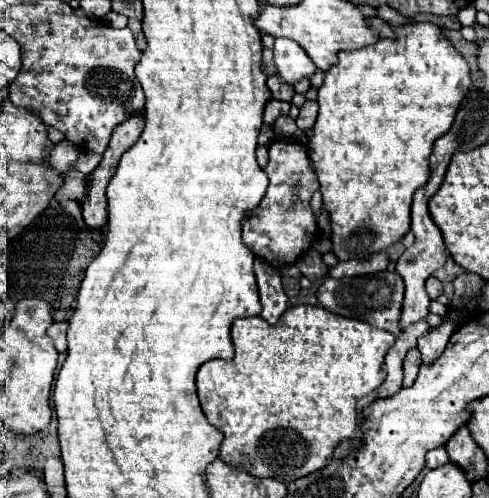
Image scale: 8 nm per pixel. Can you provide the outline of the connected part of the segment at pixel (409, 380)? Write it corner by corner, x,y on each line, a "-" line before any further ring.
413,348
413,350
409,350
409,354
405,356
405,362
403,362
403,370
405,370
403,386
411,386
415,382
419,366
421,366
421,354
417,348

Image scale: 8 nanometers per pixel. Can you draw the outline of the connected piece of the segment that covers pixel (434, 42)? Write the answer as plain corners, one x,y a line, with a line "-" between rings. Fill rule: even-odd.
415,22
409,26
399,26
395,28
397,32
397,40
389,40
389,38
381,38
371,46
359,48
359,50
349,50
349,52
341,52
337,64
333,64
327,72
325,72
325,80
319,88
319,116
317,122
313,126
313,134
309,138
309,154
315,166
315,174
317,180
321,184
321,194
323,194
323,208
329,212
329,220
331,220
331,228
333,228
333,254
337,256
337,260
365,260
371,254
389,248
391,244
399,242
407,232
409,232
409,214
411,214
411,200
417,188
425,186
427,178
429,178
429,156
433,152
433,142
437,138
441,138
441,134
449,132
453,118
457,114
457,108
461,104
461,100
467,96
469,88
471,88
471,78
469,78
469,66
465,62
465,58
451,46
451,42
441,34
439,26
431,24
431,22

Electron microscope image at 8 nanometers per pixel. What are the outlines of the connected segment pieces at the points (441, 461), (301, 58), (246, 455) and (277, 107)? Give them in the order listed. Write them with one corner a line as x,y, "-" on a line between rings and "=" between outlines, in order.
443,446
427,452
427,468
429,468
429,470
439,468
439,466
445,466
447,462
449,462
449,456
447,456
447,452
445,452
=
275,38
273,52
277,74
289,84
295,84
301,78
311,78
317,70
317,66
309,60
305,50
289,38
=
293,306
279,318
279,322
275,326
269,326
261,316
237,318
233,322
233,326
231,326
231,338
233,338
235,358
233,360
209,360
197,372
197,394
199,394
201,408
203,408
205,416
207,416
207,420
217,430
221,430
221,434
223,434
219,456
229,466
239,466
239,470
245,470
245,472
249,472
249,474
253,474
257,478
277,478
281,482
291,482
291,480
303,478
303,476
323,468
329,462
329,458
333,456
335,446
355,436
355,432
357,432
357,400
363,398
365,394
377,390
381,386
381,382
385,380
385,370
381,370
383,368
383,360
385,360
387,350
395,342
395,336
391,332
373,328
373,326
369,326
365,322
359,322
359,320
351,320
351,318
341,318
337,314
329,314
321,306
=
271,100
265,106
265,124
273,124
273,120
277,120
281,114
287,114
291,108
291,104
281,102
281,100

